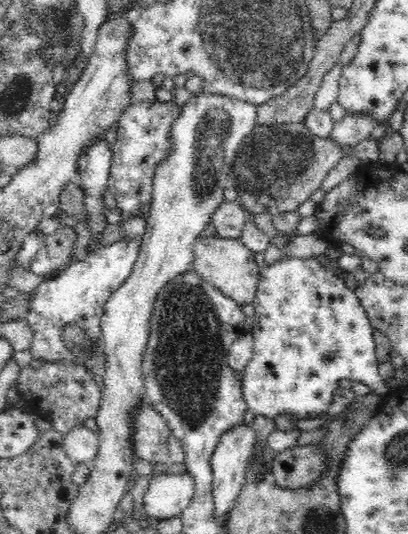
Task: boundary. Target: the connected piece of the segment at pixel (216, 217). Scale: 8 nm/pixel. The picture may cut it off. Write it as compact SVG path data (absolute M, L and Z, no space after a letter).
M238 200L222 202L215 210L211 221L214 223L218 236L225 239L238 239L246 221L251 220L252 214L243 209Z

